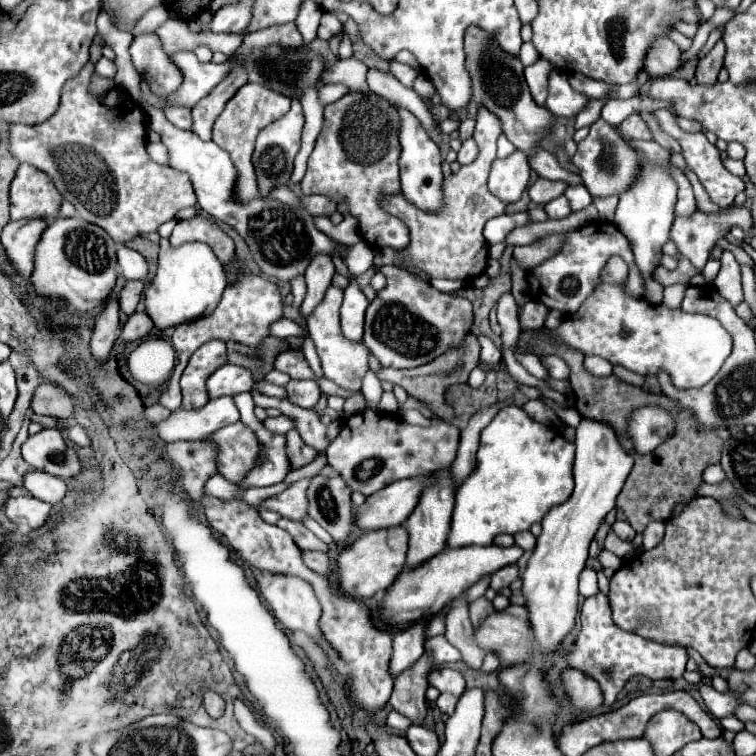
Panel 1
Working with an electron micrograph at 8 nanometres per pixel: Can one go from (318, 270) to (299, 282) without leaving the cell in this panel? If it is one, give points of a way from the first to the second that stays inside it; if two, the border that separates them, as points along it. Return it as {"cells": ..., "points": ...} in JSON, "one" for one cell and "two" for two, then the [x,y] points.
{"cells":"two","points":[[299,309],[301,307],[301,304],[303,303],[306,294],[306,282],[304,275]]}

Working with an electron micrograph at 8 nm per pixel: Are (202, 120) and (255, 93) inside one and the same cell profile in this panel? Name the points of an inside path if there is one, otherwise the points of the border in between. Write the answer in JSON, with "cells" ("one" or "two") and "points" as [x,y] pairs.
{"cells":"two","points":[[212,141],[212,129],[215,120],[225,109],[227,102],[237,93],[237,90],[248,83]]}

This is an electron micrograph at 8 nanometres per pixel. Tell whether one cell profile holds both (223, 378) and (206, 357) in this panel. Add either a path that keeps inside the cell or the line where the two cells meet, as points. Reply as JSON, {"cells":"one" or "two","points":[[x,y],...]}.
{"cells":"two","points":[[210,399],[209,391],[206,389],[207,380],[219,368],[221,368],[221,366],[224,366],[228,363]]}

